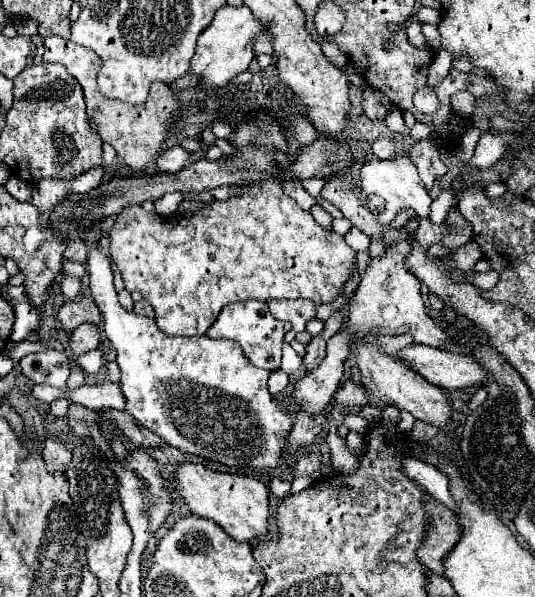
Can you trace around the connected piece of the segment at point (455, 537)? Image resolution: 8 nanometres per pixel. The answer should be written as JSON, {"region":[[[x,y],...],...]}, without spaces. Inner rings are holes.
{"region":[[[434,498],[426,500],[426,510],[430,512],[432,522],[426,540],[418,550],[418,558],[430,572],[444,576],[442,562],[450,554],[454,544],[462,538],[462,526],[456,514],[452,514],[450,508],[446,508],[442,502],[436,502]]]}

